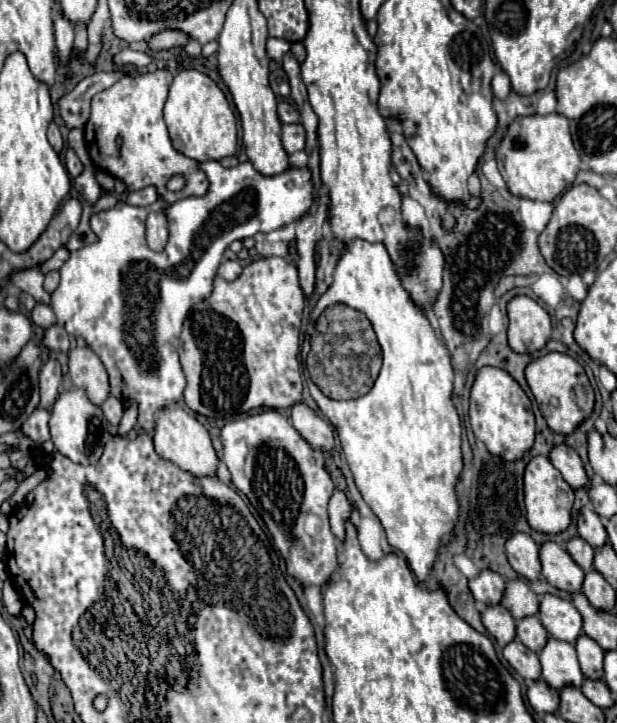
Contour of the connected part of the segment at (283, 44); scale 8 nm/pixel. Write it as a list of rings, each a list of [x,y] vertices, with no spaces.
[[[269,38],[267,40],[267,54],[271,60],[275,60],[277,64],[281,64],[283,56],[291,50],[291,44],[287,40],[279,40],[279,38]]]

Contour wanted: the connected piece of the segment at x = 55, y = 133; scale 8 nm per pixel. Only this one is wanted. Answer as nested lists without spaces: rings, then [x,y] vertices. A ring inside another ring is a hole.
[[[51,122],[47,136],[49,136],[49,144],[51,144],[53,150],[59,154],[59,152],[63,150],[63,138],[61,138],[61,132],[59,132],[59,128],[55,126],[55,122]]]

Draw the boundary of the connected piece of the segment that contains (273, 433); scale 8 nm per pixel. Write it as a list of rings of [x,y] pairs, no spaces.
[[[263,410],[225,424],[221,428],[221,442],[223,442],[223,458],[231,472],[233,486],[241,490],[255,506],[255,510],[261,514],[263,522],[267,524],[273,536],[277,550],[285,558],[287,572],[293,578],[297,578],[301,584],[323,586],[339,564],[335,536],[329,528],[329,516],[327,516],[327,502],[335,484],[325,468],[323,452],[309,446],[309,442],[305,442],[305,438],[297,434],[295,426],[279,410]]]

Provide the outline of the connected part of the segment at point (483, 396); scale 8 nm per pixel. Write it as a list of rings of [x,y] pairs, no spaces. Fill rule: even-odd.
[[[483,366],[475,382],[471,386],[469,398],[469,420],[477,440],[481,440],[493,456],[501,456],[505,460],[519,460],[535,440],[535,416],[531,412],[531,402],[521,386],[511,378],[509,372]]]

